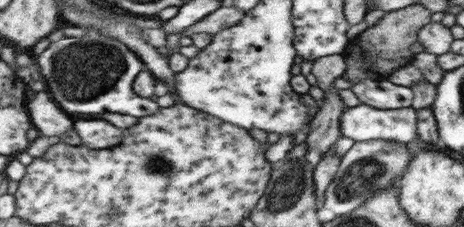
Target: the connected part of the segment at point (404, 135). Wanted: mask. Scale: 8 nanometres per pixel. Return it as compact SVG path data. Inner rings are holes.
M359 103L343 108L339 116L339 134L354 142L385 139L404 144L417 138L417 115L411 107L379 110Z

